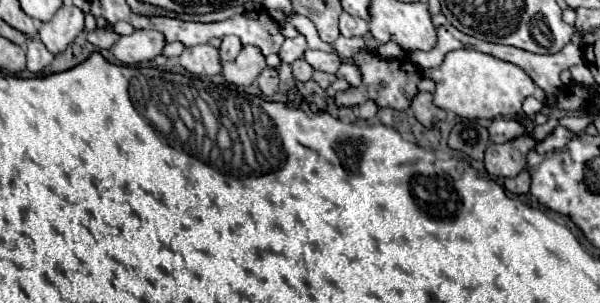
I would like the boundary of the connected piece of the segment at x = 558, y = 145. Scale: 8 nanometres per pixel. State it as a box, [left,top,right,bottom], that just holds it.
[535,125,581,153]

